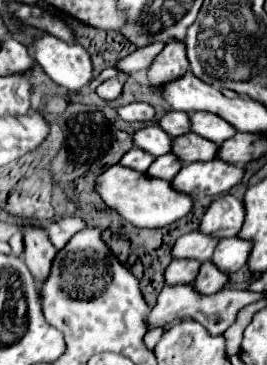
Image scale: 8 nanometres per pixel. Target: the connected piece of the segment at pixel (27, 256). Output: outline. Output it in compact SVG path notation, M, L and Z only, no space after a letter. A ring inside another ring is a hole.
M28 226L24 230L24 262L30 268L38 286L48 280L56 252L58 250L52 248L52 242L48 240L48 236L44 236L42 228Z

